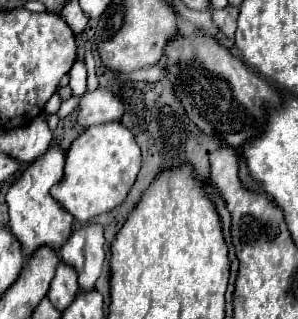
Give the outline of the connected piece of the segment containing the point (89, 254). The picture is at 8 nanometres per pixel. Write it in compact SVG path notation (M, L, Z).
M85 224L77 228L59 250L61 260L65 264L75 266L81 290L93 290L95 280L101 274L105 258L103 244L105 244L103 228L99 224Z

